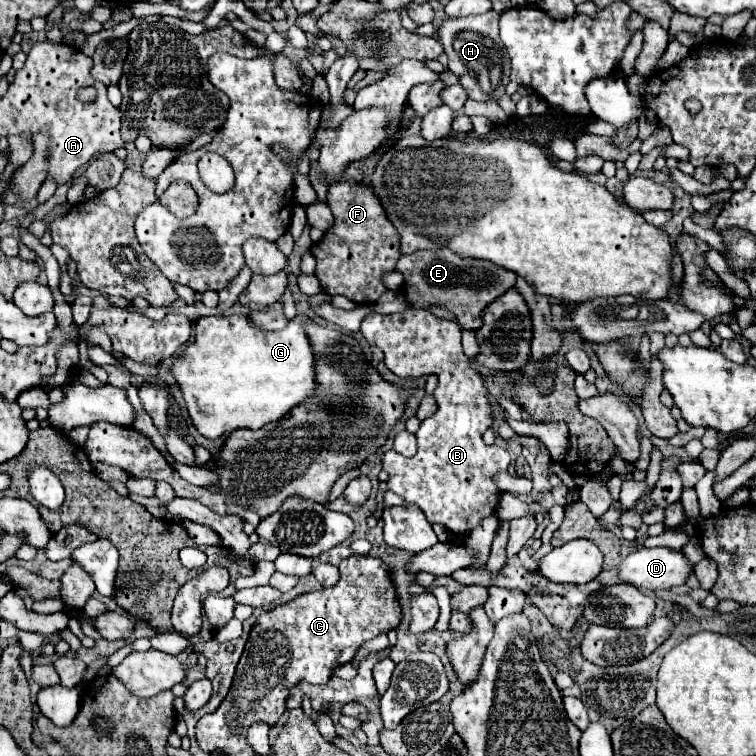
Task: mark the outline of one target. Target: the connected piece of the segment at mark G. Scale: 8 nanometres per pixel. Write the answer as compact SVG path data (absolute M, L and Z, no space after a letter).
M298 314L284 330L268 332L252 324L248 316L202 316L194 324L196 340L180 354L172 366L172 374L180 384L186 400L186 408L192 424L206 438L220 438L236 428L258 430L268 422L276 422L286 416L296 404L302 404L316 392L316 354L308 340L306 328L318 324L306 314Z

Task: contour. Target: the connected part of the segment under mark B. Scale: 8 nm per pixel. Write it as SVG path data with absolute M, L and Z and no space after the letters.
M408 308L398 314L366 316L360 332L364 334L364 338L368 340L370 346L378 346L384 352L384 364L396 376L406 378L410 374L436 374L440 380L438 388L434 390L438 410L432 416L428 416L426 420L422 420L420 428L416 432L416 438L418 438L416 456L406 458L402 454L396 454L394 450L384 452L382 468L390 476L386 482L388 490L398 494L404 500L404 504L418 506L430 524L442 524L450 534L460 536L460 538L468 536L484 518L494 514L498 500L500 500L500 488L496 486L494 474L508 470L510 454L508 454L508 450L502 450L498 446L486 446L482 442L482 434L492 426L490 404L486 398L488 390L484 388L480 372L468 364L468 356L462 352L460 326L454 322L436 318L428 310Z

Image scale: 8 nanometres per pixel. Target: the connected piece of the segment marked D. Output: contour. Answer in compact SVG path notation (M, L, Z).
M638 546L618 562L618 578L646 590L668 590L672 586L680 586L686 582L690 572L692 566L684 554L670 548Z

